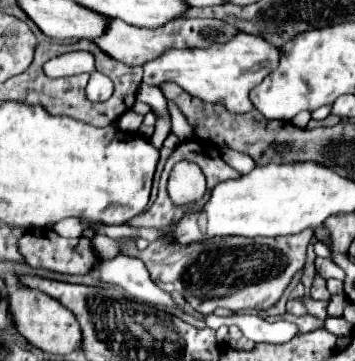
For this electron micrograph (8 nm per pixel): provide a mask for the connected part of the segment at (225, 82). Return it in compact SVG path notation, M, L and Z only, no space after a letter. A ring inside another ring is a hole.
M235 34L225 44L211 44L207 48L173 48L165 50L159 58L143 64L145 76L143 82L149 86L161 86L165 82L175 82L183 86L191 96L201 98L203 102L221 104L233 114L251 112L249 92L279 64L279 50L263 38L255 38L253 34Z

